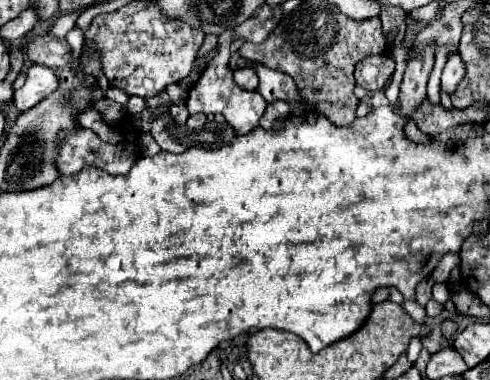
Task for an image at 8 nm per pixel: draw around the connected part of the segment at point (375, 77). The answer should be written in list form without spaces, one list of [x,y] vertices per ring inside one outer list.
[[[388,53],[370,55],[370,57],[362,59],[354,69],[356,85],[360,85],[368,91],[384,89],[390,81],[392,73],[394,73],[394,59]]]

